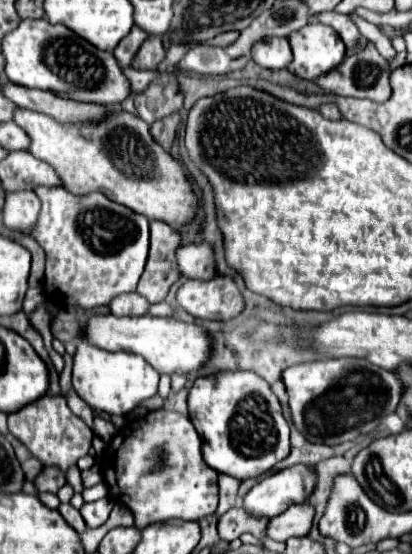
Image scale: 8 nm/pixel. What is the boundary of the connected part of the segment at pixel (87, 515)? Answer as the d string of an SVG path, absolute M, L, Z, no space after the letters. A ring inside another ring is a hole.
M106 496L102 500L84 504L80 508L80 514L82 514L82 518L84 518L84 522L86 522L88 528L98 528L98 526L102 526L108 520L112 508L114 508L114 500Z

